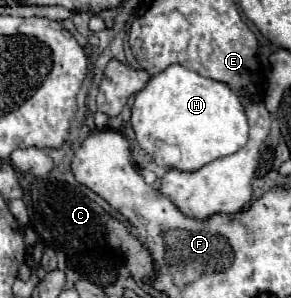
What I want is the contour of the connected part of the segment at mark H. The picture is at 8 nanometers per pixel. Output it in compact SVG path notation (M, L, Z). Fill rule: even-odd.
M171 65L151 77L145 89L135 95L131 125L137 143L155 159L155 163L183 171L195 171L209 161L239 151L249 137L249 125L239 97L227 85L201 77L183 65ZM165 147L177 151L177 161L163 161Z

